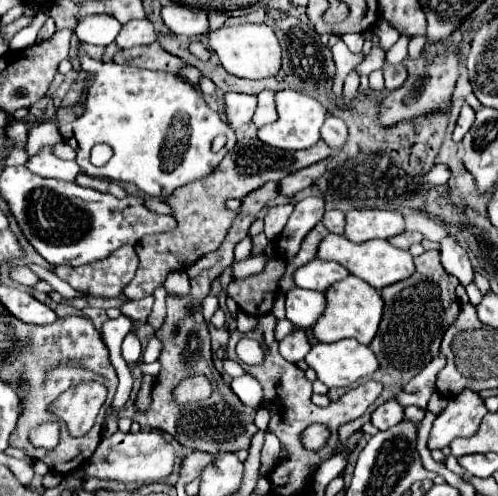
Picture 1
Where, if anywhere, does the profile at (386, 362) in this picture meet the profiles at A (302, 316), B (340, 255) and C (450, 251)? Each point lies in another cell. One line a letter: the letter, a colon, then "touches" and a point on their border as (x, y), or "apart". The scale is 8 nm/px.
A: apart
B: touches (402, 279)
C: touches (445, 269)

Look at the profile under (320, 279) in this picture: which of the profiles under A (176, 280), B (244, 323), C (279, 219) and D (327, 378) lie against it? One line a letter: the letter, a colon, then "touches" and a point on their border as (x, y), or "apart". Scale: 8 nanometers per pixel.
A: apart
B: apart
C: apart
D: apart

